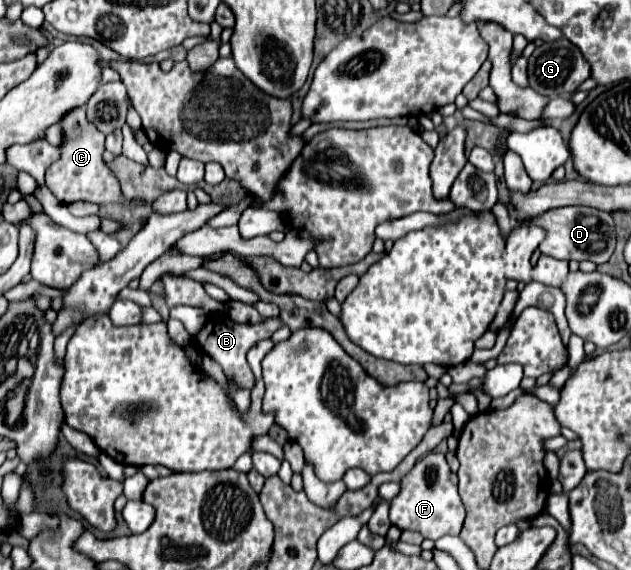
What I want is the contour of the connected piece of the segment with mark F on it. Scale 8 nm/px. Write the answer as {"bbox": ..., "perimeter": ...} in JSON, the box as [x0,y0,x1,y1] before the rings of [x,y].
{"bbox":[390,451,464,539],"perimeter":[[[438,451],[424,455],[400,481],[400,493],[390,501],[390,521],[402,531],[418,531],[426,539],[458,535],[464,523],[464,505],[458,495],[458,475],[450,471],[446,457]]]}

